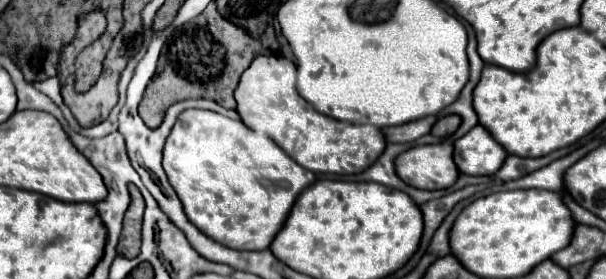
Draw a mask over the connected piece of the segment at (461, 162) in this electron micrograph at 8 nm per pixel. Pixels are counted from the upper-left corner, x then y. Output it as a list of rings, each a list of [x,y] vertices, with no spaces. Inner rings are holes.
[[[481,126],[455,140],[455,164],[461,174],[495,174],[507,156],[507,150]]]

